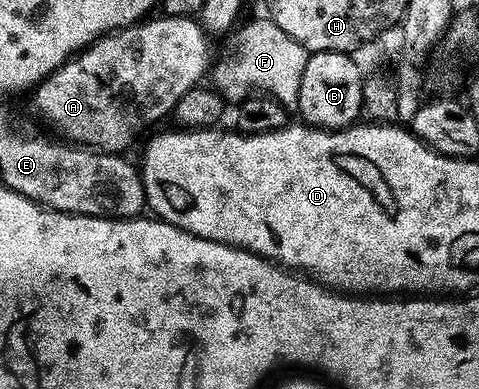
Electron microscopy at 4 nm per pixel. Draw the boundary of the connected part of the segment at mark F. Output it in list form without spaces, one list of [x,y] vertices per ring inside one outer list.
[[[267,17],[252,19],[242,27],[235,32],[236,52],[225,63],[215,64],[215,90],[228,101],[240,101],[253,93],[263,93],[273,95],[279,103],[289,109],[295,108],[300,102],[302,73],[308,64],[310,52],[298,45],[294,37],[282,33],[282,29],[278,29],[278,25]]]

